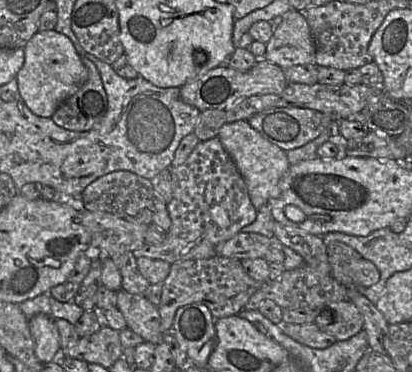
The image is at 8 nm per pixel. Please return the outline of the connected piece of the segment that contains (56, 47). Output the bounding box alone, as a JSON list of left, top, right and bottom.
[16,30,88,117]

